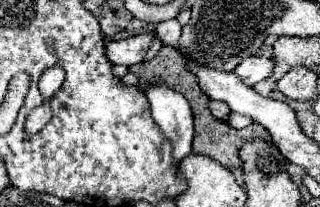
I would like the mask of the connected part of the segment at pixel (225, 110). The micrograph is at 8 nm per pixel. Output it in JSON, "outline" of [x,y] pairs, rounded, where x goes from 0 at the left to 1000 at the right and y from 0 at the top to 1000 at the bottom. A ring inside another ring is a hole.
{"outline":[[[656,483],[650,493],[650,522],[663,541],[663,560],[675,580],[694,580],[694,589],[713,589],[713,560],[719,560],[719,522],[700,502],[700,493],[675,493],[675,483]]]}

